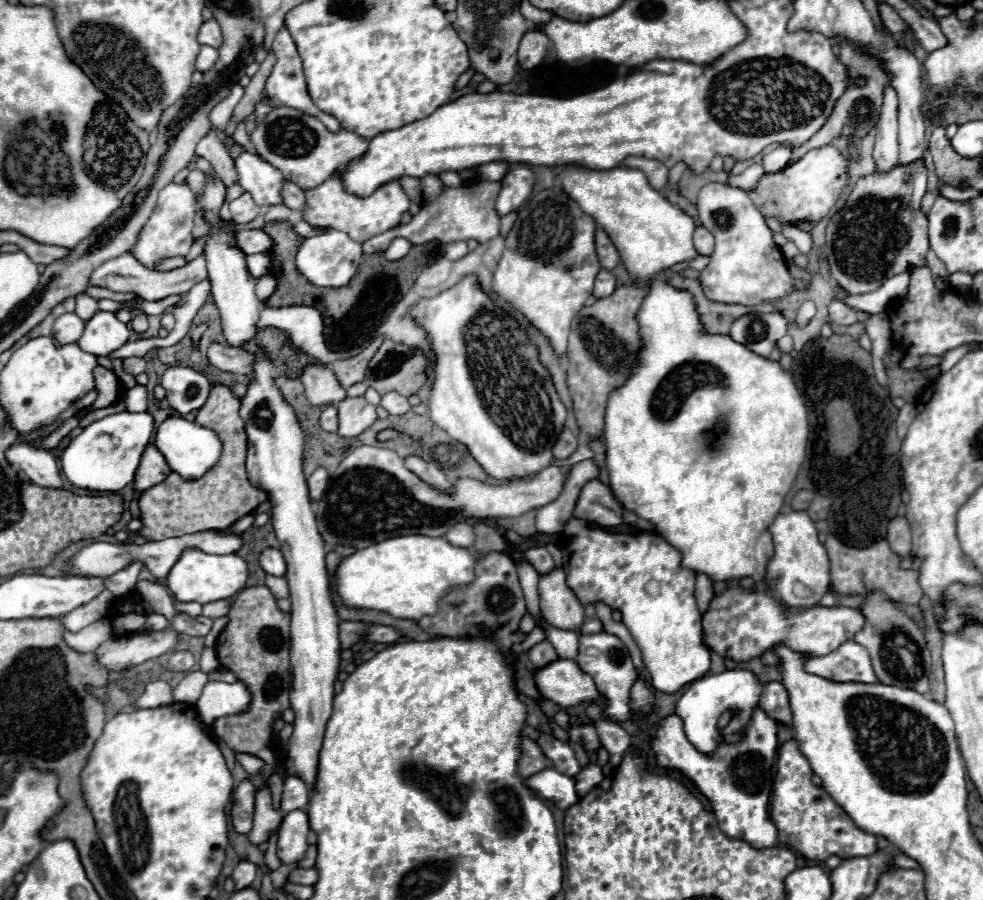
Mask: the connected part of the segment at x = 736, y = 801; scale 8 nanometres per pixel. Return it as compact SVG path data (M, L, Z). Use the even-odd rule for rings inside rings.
M761 708L753 712L751 722L745 728L745 736L735 744L721 746L713 756L705 756L695 750L695 746L687 740L683 722L677 714L661 720L655 732L653 750L659 766L681 770L709 798L723 834L745 840L753 848L771 848L779 844L777 828L769 818L773 764L777 754L777 724Z

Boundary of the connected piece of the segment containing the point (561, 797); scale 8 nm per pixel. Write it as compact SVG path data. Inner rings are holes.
M545 768L525 778L525 786L539 798L551 800L561 810L567 810L579 802L579 796L575 792L575 782L569 776L557 772L555 768Z

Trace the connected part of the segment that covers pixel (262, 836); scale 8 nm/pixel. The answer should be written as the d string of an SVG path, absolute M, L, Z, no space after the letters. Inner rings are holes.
M265 782L265 786L259 788L255 796L255 824L253 824L253 830L249 832L249 840L253 844L267 842L269 836L279 830L281 822L283 822L283 814L273 808L271 790Z

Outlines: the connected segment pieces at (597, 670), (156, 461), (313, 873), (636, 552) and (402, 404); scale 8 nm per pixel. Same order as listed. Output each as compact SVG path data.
M607 632L579 636L579 656L577 664L595 680L595 686L601 694L601 700L605 702L605 714L613 718L615 722L623 722L629 718L629 690L637 678L637 670L629 658L629 652L625 644Z
M149 444L141 456L139 468L135 472L135 490L137 492L145 492L147 488L159 484L165 480L165 476L169 474L169 466L163 458L163 454L157 450L155 444Z
M295 868L291 874L289 874L289 880L295 882L295 884L315 884L317 880L317 870L315 868Z
M571 518L565 526L565 534L569 540L569 558L565 560L565 574L567 584L579 596L583 606L605 602L613 610L621 610L623 624L635 638L645 670L649 672L649 682L655 690L663 694L675 694L685 684L701 678L709 670L709 648L703 644L703 630L701 630L701 614L695 604L693 586L695 586L695 572L681 568L681 552L665 542L655 532L637 532L633 536L619 536L607 532L603 528L589 528L587 522Z
M389 392L381 398L381 406L391 414L391 416L401 416L407 414L411 410L411 404L407 402L405 396L401 396L399 392Z

